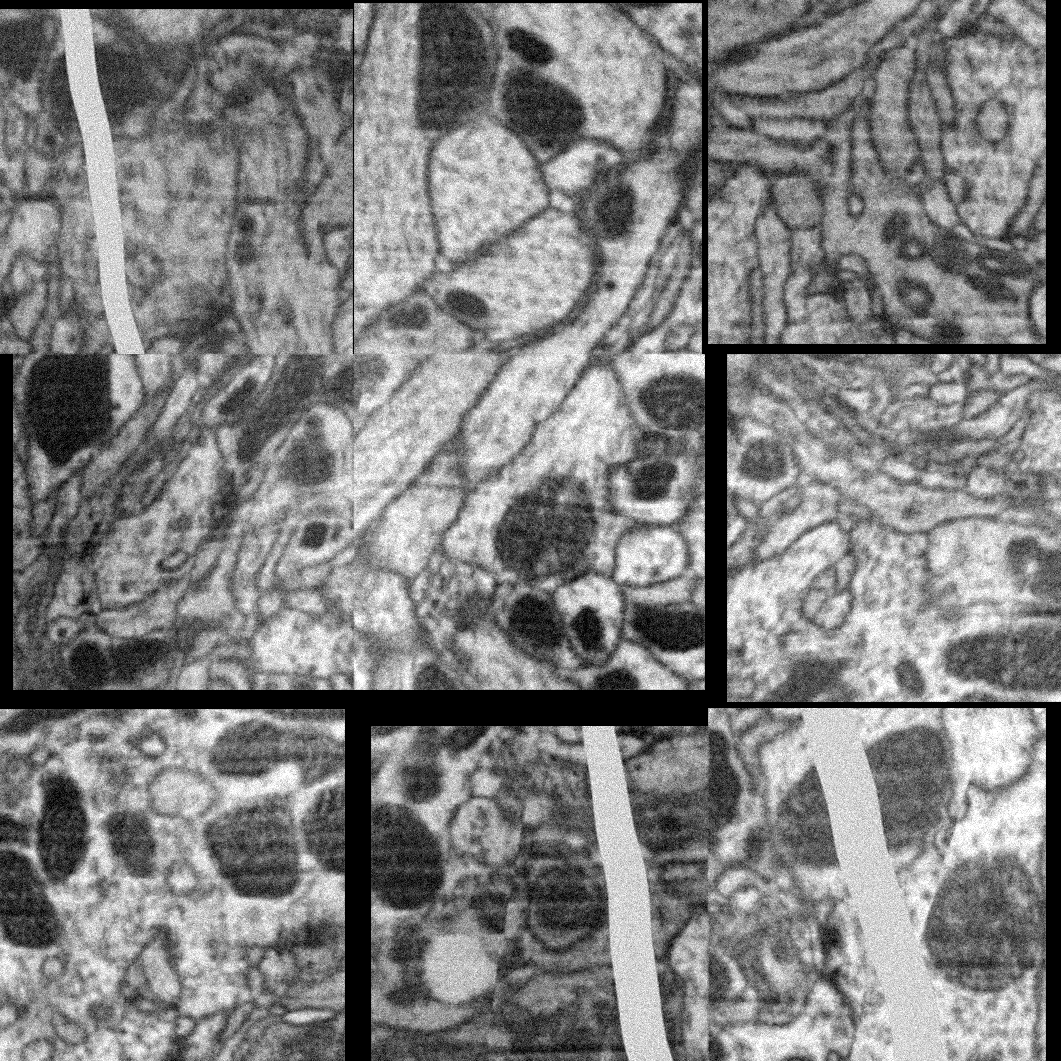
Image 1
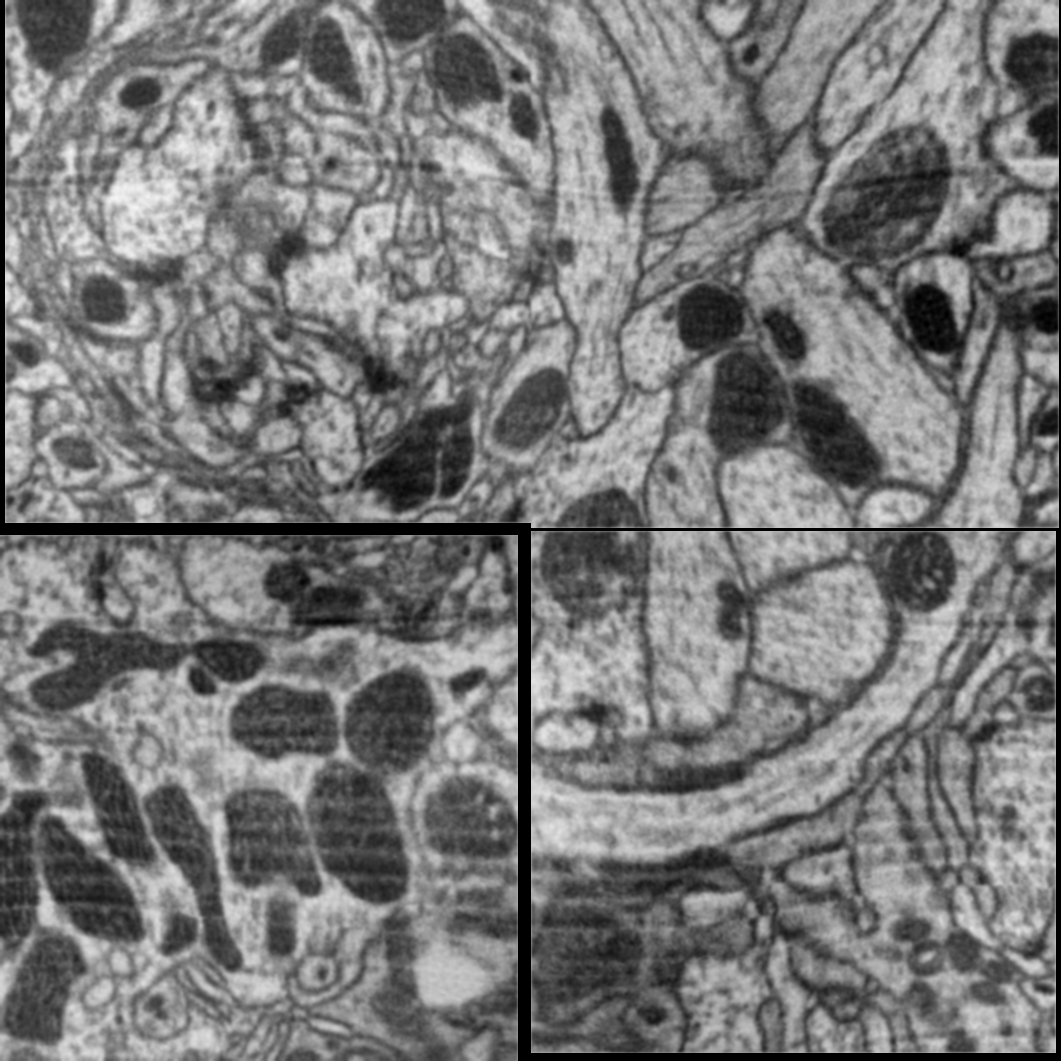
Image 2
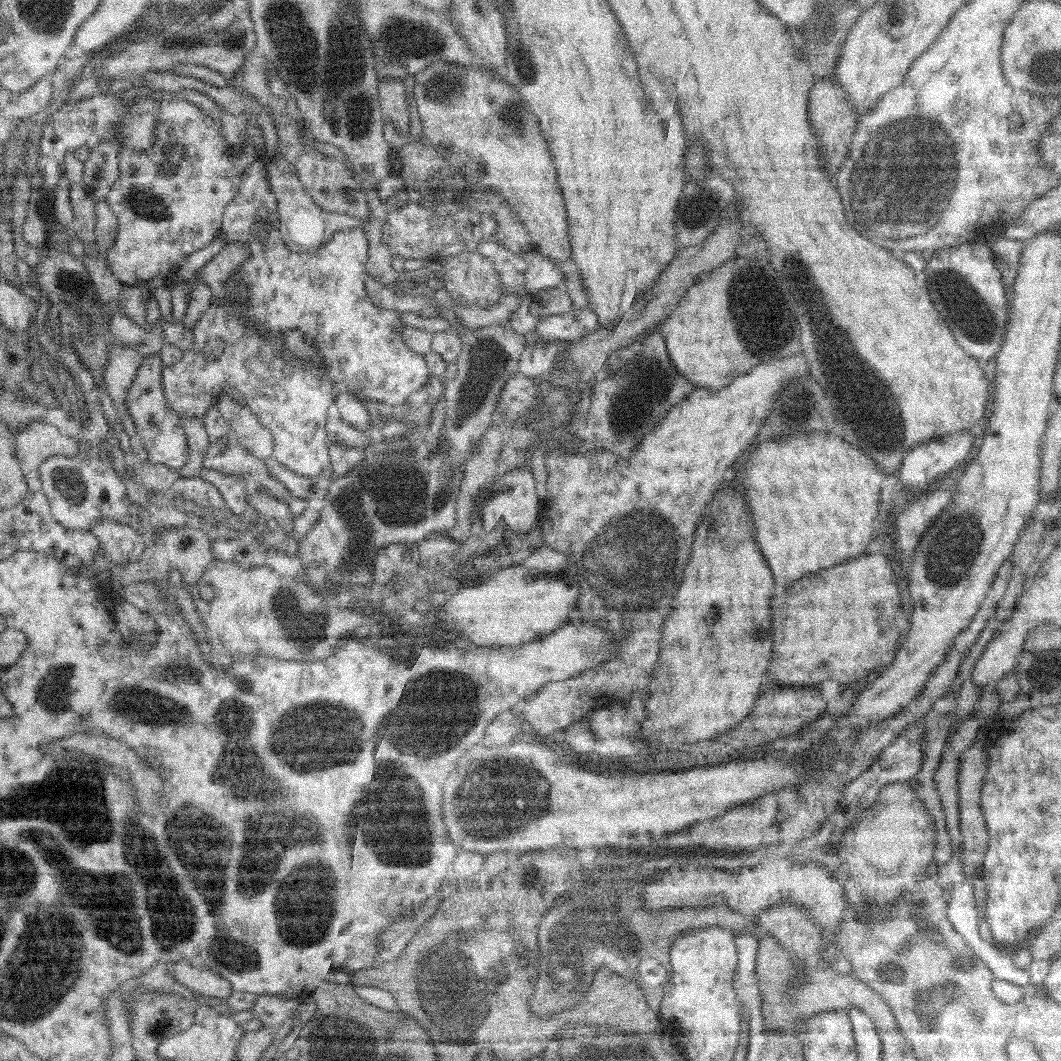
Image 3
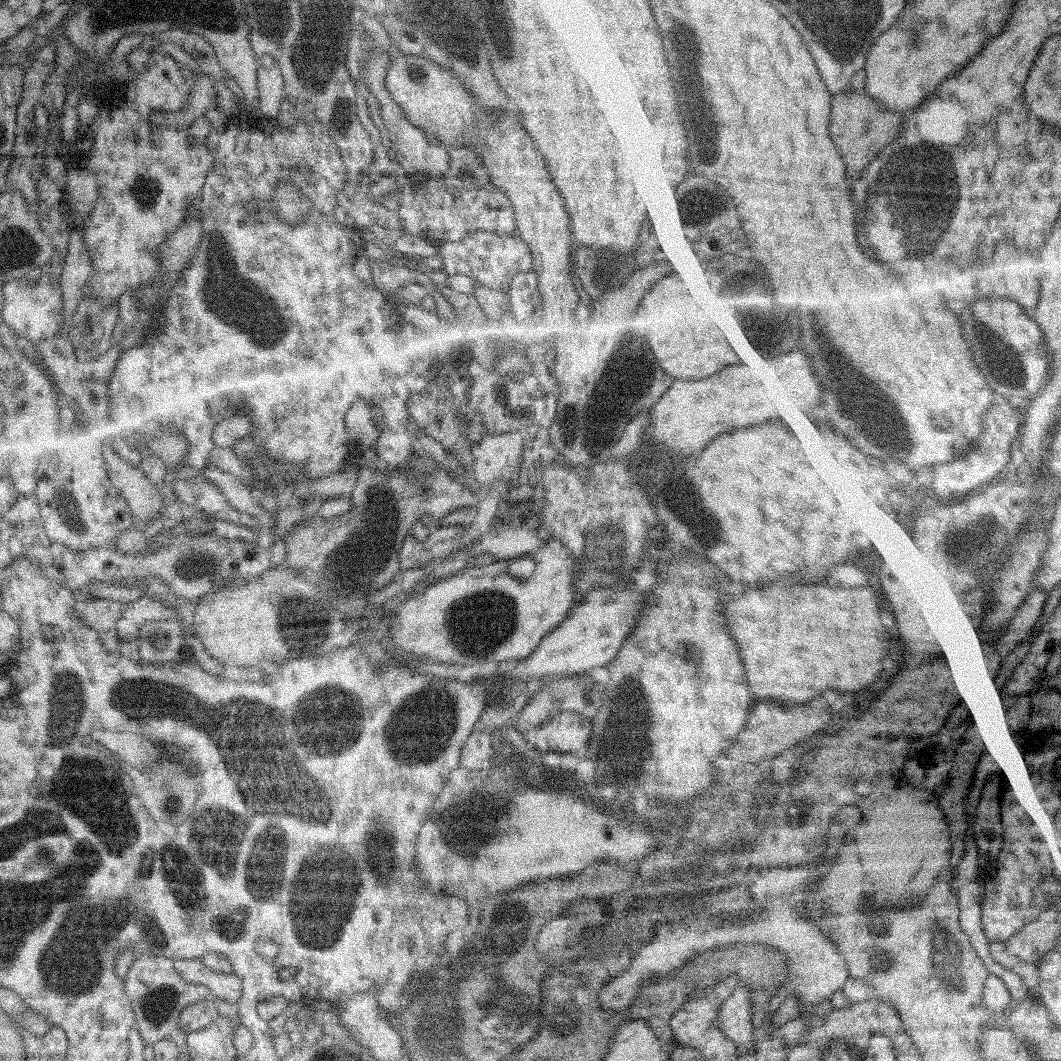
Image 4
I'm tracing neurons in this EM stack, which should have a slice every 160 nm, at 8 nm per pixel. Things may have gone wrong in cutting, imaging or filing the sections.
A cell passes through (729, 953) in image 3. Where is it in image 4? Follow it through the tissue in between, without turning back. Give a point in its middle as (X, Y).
(696, 1023)

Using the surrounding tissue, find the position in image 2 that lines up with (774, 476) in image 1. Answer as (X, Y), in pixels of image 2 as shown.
(74, 454)

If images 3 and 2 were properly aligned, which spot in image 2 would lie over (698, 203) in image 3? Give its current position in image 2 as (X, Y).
(669, 227)

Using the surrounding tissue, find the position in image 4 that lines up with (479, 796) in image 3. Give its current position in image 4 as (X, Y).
(465, 821)

